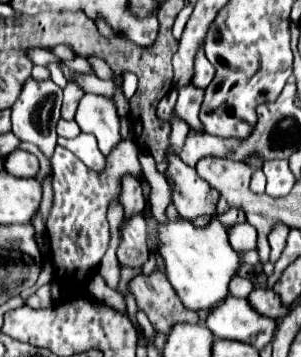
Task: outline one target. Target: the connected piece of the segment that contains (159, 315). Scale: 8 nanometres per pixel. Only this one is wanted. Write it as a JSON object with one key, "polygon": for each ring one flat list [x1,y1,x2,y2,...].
{"polygon":[[155,270,151,276,139,274,129,284,129,290,135,296,139,310,147,314,157,332,165,334,175,322,199,322,199,314,183,308,183,302,167,280,167,274,161,270]]}

